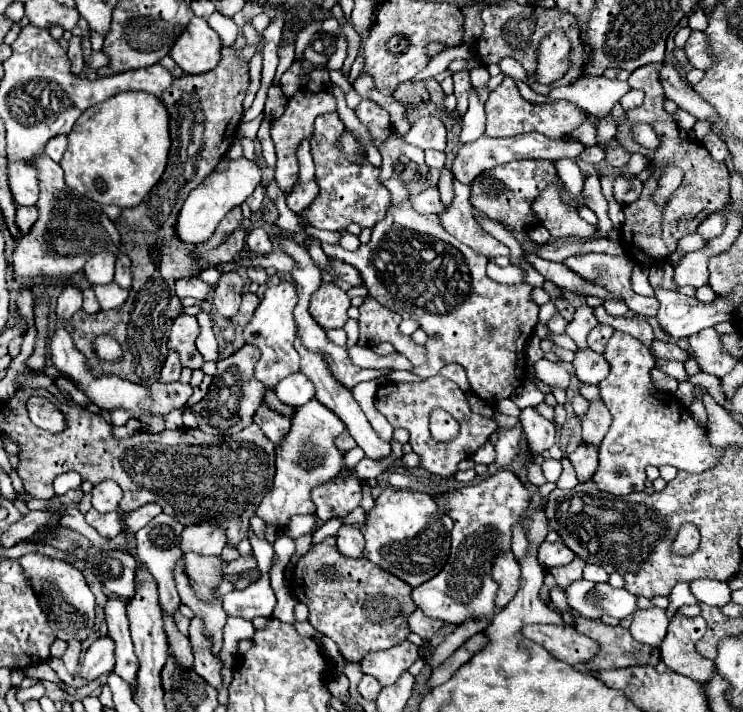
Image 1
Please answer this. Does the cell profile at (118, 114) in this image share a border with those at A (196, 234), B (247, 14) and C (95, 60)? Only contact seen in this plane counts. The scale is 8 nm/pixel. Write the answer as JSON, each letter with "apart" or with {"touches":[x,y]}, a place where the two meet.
{"A":"apart","B":{"touches":[167,158]},"C":"apart"}

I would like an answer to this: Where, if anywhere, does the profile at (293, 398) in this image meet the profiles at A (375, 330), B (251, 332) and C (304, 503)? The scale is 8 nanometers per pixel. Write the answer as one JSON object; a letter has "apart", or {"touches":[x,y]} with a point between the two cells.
{"A":"apart","B":{"touches":[285,377]},"C":{"touches":[304,403]}}

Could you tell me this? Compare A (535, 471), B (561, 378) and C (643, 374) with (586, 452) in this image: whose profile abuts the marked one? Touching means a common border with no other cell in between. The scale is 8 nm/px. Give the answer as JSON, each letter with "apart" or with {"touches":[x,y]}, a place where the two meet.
{"A":"apart","B":"apart","C":{"touches":[598,464]}}

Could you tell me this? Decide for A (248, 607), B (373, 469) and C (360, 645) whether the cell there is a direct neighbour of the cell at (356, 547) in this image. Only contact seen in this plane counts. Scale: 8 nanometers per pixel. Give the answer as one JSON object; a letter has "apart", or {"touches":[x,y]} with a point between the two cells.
{"A":"apart","B":"apart","C":{"touches":[344,555]}}

